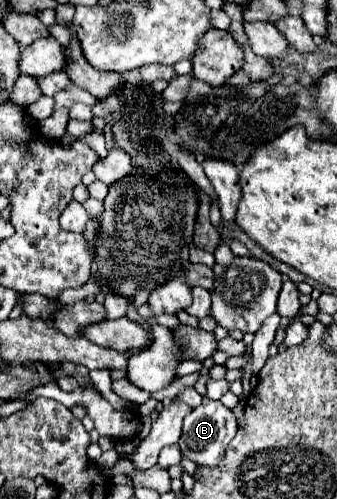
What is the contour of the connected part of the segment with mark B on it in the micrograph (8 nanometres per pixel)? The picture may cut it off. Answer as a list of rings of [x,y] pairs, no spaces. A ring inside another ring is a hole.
[[[204,399],[188,417],[184,417],[184,429],[178,445],[182,449],[182,455],[194,461],[196,465],[216,467],[222,461],[226,445],[235,437],[237,430],[237,419],[228,407],[224,407],[220,401]]]

